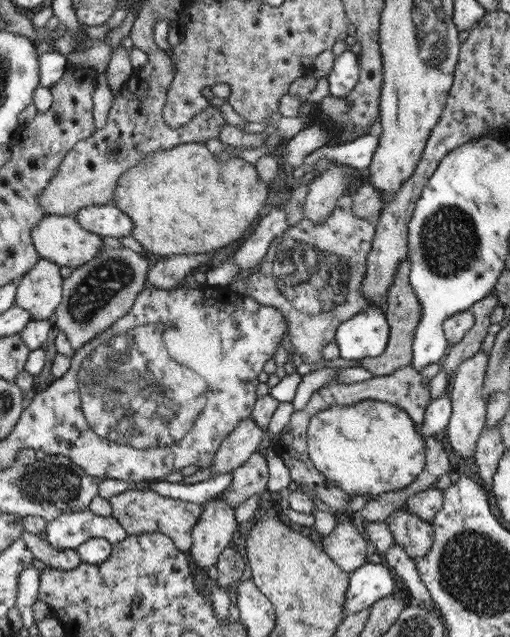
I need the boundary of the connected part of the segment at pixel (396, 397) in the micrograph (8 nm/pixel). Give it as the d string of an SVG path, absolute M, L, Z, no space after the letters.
M411 365L407 367L401 367L399 371L395 371L395 375L385 375L385 377L373 377L373 379L367 379L367 381L361 381L361 383L355 383L355 385L331 385L327 389L321 389L317 391L321 403L329 405L331 407L351 407L355 403L361 403L361 401L367 401L367 399L373 399L373 401L379 401L379 403L389 403L389 405L395 405L399 409L403 409L407 413L407 417L411 417L411 421L415 421L415 425L421 429L423 427L423 419L425 419L425 411L429 407L429 403L433 401L431 395L429 395L429 383L425 385L419 371L415 371Z

